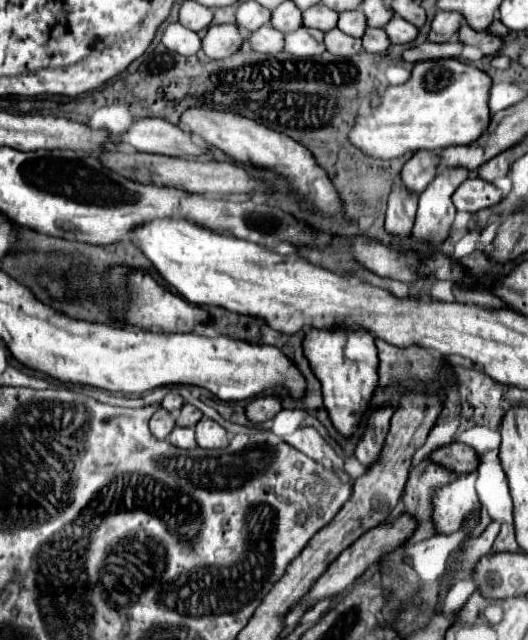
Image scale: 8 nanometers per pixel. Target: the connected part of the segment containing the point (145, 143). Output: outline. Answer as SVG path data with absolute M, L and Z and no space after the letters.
M138 118L118 136L118 140L130 144L138 152L190 158L206 156L206 148L200 142L194 144L190 132L170 124L164 118Z

